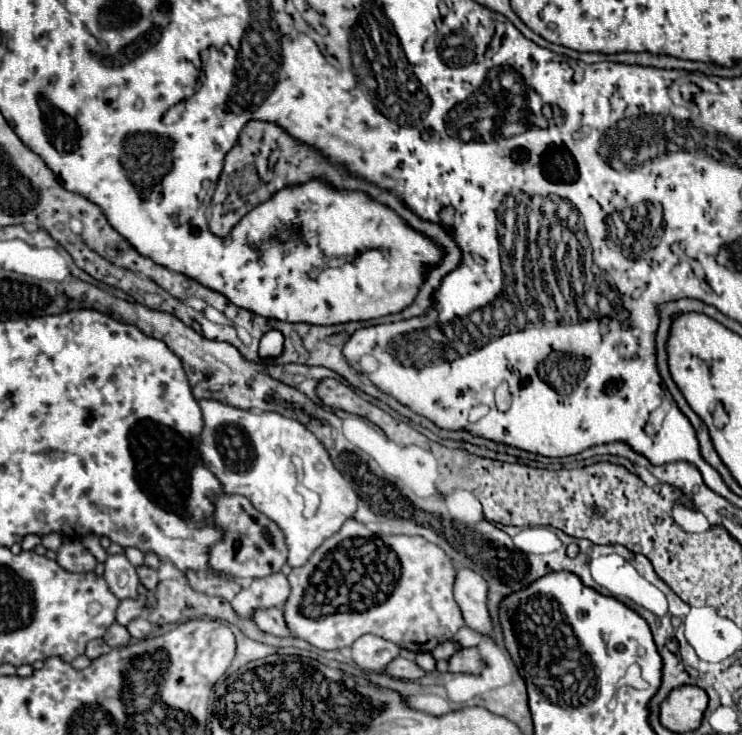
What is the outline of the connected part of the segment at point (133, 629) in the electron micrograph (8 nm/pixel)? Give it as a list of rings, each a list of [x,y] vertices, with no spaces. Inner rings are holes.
[[[138,617],[138,619],[130,621],[126,627],[128,627],[128,631],[130,631],[130,635],[134,639],[146,639],[150,635],[150,631],[152,631],[152,625],[150,625],[150,621],[146,617]]]

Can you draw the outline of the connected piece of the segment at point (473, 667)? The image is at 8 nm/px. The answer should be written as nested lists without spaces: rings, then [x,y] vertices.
[[[458,649],[448,659],[448,671],[452,673],[480,673],[484,667],[484,661],[478,655],[478,649]]]

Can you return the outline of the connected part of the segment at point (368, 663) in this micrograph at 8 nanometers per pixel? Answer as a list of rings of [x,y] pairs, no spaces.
[[[362,635],[352,643],[350,651],[352,651],[354,663],[360,669],[364,669],[364,671],[384,671],[386,663],[390,663],[390,659],[398,657],[400,647],[378,637],[378,635]]]

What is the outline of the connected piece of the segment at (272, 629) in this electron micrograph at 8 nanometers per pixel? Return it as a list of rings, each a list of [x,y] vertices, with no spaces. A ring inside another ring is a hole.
[[[268,607],[268,609],[258,609],[252,613],[252,621],[266,633],[286,637],[290,635],[284,619],[282,619],[282,609],[280,607]]]

